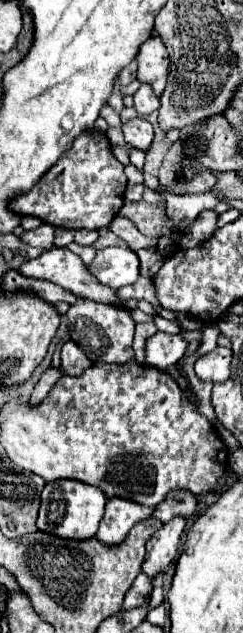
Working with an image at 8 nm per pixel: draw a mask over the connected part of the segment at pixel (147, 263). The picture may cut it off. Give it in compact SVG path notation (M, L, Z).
M139 250L137 256L141 260L141 276L147 276L147 278L153 278L159 272L159 268L163 266L163 262L165 262L165 258L159 252Z

